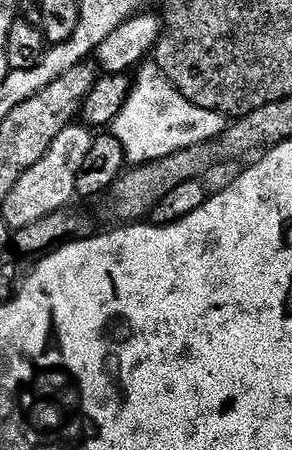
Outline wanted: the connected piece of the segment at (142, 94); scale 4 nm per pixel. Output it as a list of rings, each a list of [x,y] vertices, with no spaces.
[[[144,63],[137,71],[139,72],[137,76],[134,75],[122,110],[111,123],[111,134],[117,141],[121,136],[129,136],[129,140],[141,140],[137,148],[126,148],[123,151],[130,165],[136,166],[158,160],[153,156],[153,144],[149,144],[149,140],[161,140],[161,144],[165,144],[165,152],[161,152],[161,155],[166,157],[186,149],[187,146],[213,140],[228,128],[229,120],[224,113],[193,106],[192,102],[175,90],[173,84],[162,75],[155,64]]]

